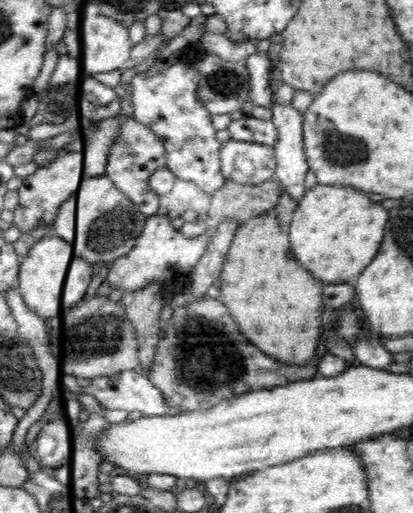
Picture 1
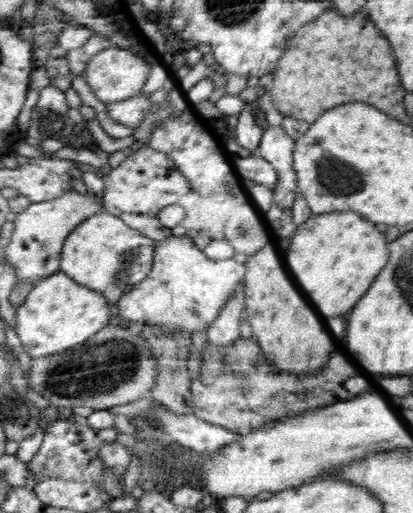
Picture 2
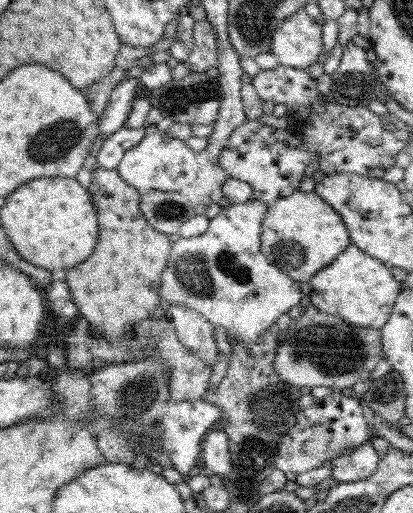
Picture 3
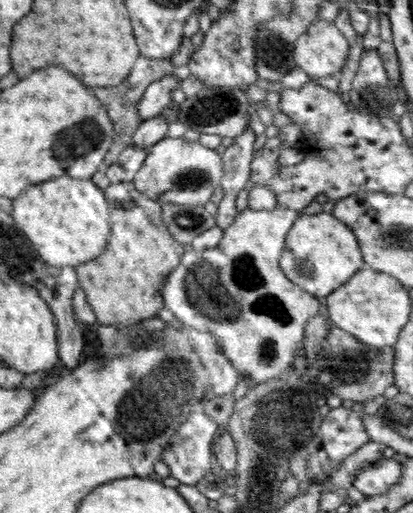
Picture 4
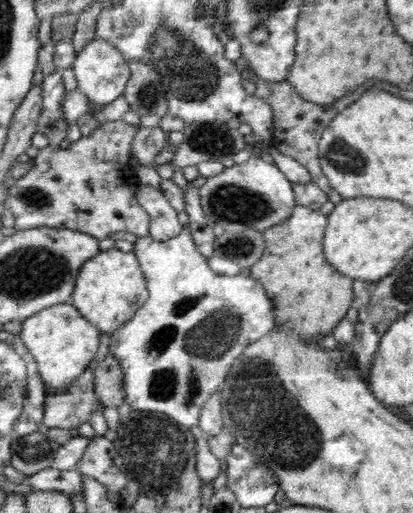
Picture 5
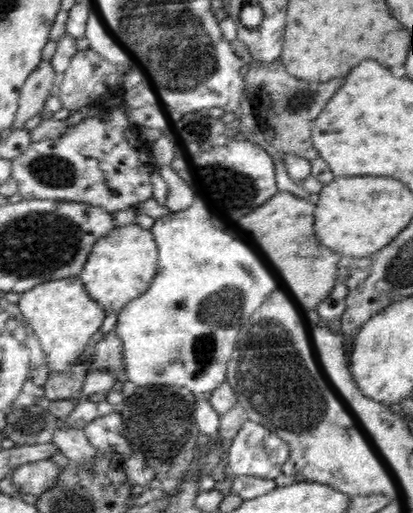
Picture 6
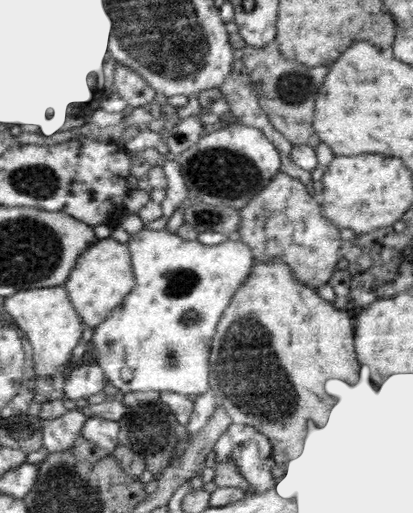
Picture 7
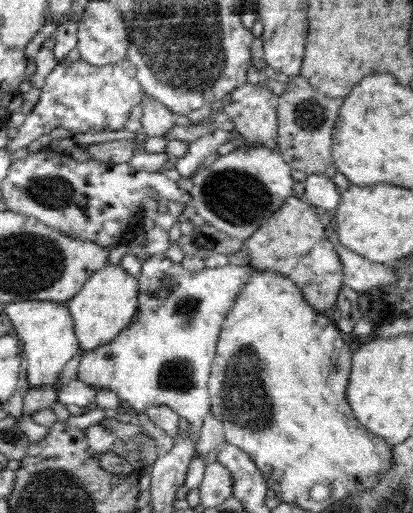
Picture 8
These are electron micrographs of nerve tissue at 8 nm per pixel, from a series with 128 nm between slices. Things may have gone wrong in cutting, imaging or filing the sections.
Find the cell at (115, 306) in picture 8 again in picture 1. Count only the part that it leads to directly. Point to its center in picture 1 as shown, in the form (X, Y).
(93, 221)

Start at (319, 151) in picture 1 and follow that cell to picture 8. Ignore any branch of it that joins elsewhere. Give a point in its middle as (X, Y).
(387, 134)

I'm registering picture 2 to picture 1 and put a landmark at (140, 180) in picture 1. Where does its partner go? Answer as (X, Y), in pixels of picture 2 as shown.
(152, 211)

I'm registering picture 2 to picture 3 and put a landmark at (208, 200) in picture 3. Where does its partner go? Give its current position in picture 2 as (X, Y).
(199, 222)

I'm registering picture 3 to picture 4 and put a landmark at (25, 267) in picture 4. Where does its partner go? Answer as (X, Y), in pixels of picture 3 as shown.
(10, 260)

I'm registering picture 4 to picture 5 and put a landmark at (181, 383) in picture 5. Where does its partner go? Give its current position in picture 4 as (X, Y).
(252, 354)

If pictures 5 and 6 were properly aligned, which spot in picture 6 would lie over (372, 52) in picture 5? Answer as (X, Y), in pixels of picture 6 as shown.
(367, 35)

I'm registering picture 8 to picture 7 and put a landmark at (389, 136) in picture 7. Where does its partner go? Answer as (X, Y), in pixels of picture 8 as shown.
(404, 174)

